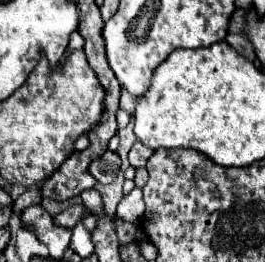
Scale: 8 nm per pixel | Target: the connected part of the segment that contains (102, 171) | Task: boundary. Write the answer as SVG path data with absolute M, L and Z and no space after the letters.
M106 151L102 157L92 161L90 173L98 183L112 183L120 171L120 157L112 151Z

